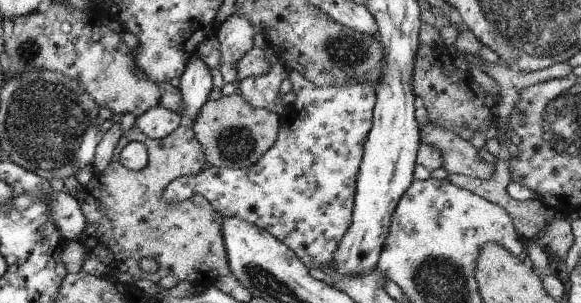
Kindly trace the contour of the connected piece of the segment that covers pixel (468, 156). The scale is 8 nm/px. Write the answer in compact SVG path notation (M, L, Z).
M430 122L419 131L420 144L436 147L441 152L441 167L447 173L458 173L470 178L488 180L496 167L478 157L478 150L457 134L432 125Z

